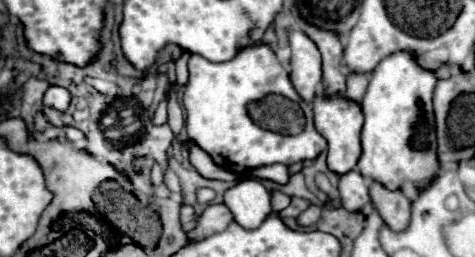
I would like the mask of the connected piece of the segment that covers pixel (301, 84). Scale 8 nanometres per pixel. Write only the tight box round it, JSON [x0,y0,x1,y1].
[289,32,323,102]

